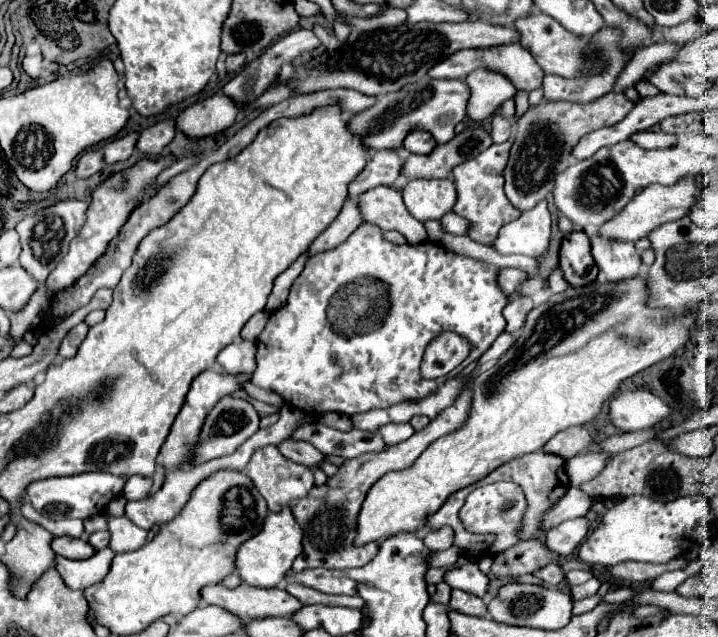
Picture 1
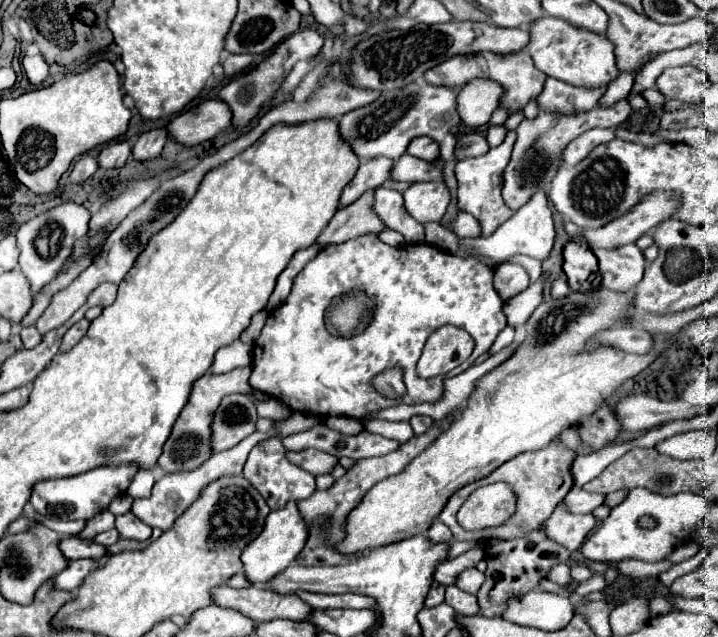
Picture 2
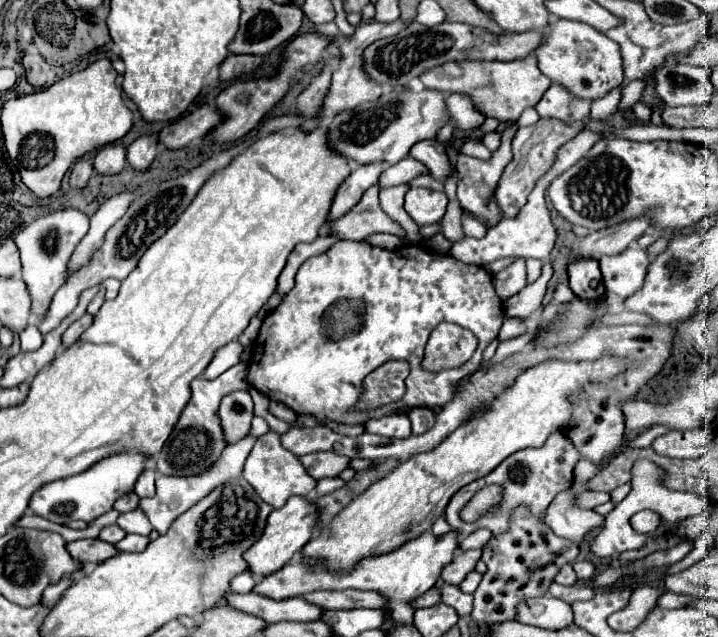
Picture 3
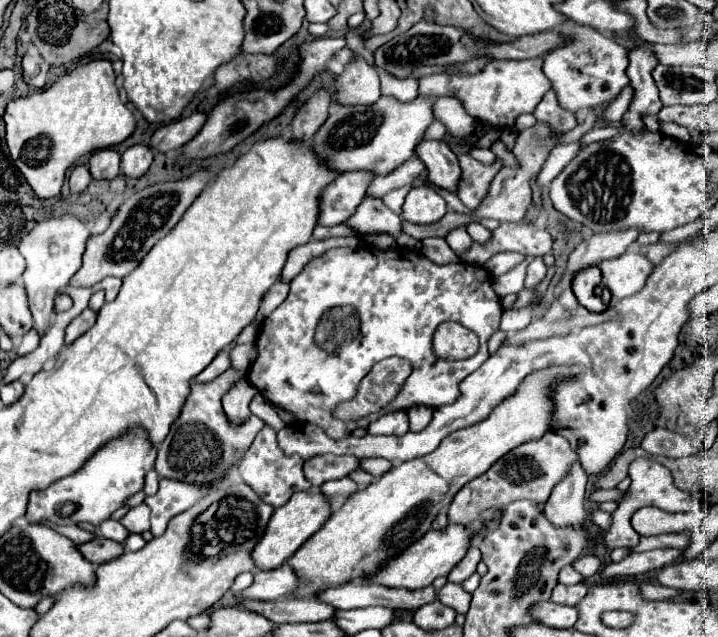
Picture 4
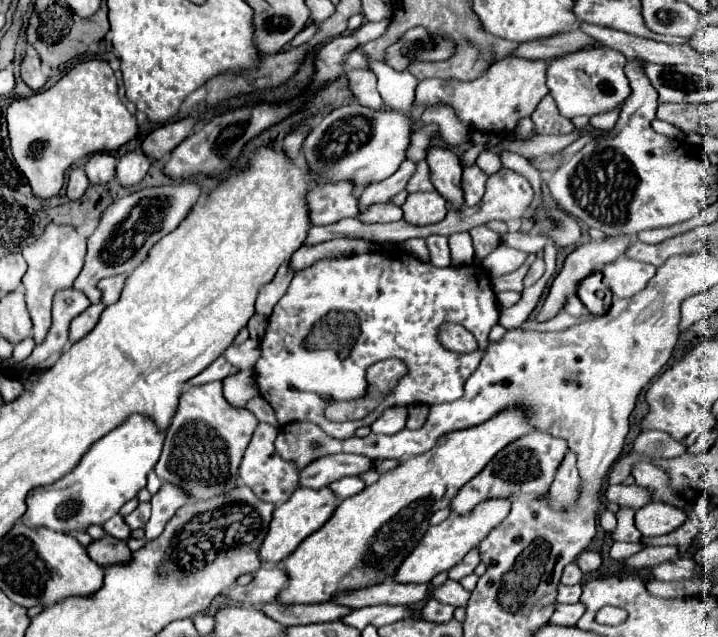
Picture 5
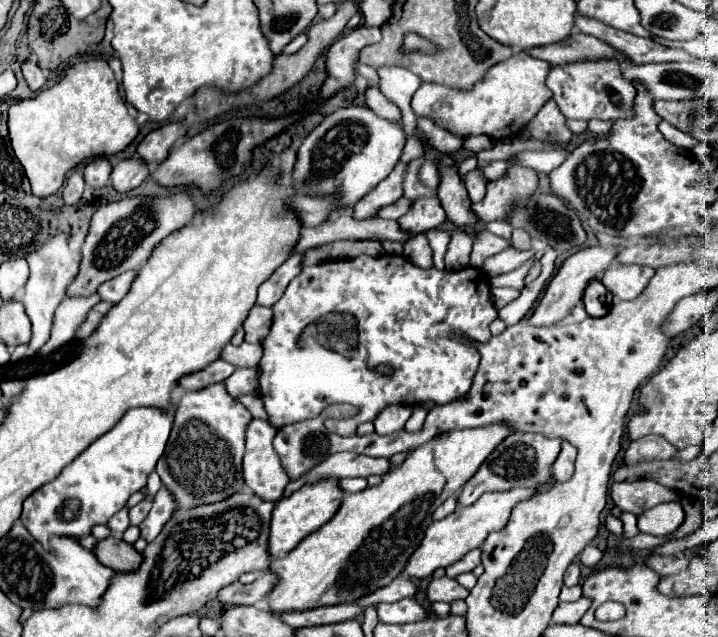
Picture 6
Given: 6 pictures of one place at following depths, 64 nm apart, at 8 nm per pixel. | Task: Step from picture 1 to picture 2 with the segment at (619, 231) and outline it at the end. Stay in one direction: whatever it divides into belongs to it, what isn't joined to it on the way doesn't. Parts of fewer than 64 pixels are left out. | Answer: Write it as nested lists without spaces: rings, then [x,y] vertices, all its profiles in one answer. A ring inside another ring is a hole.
[[[652,192],[652,196],[640,200],[628,216],[612,220],[612,224],[604,228],[590,230],[584,238],[590,248],[618,248],[636,242],[650,228],[672,218],[672,212],[676,212],[676,196],[672,196],[672,192]]]

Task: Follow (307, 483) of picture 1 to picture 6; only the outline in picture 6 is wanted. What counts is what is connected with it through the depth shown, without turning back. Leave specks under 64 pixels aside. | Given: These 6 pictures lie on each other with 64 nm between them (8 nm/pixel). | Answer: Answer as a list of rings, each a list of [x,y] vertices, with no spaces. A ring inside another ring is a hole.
[[[254,418],[248,424],[248,436],[246,436],[246,454],[244,454],[244,464],[242,464],[242,476],[246,486],[260,496],[262,500],[268,502],[278,502],[284,498],[284,490],[290,484],[290,476],[284,472],[284,466],[280,464],[280,458],[274,452],[272,440],[276,436],[276,428],[272,428],[270,422]]]

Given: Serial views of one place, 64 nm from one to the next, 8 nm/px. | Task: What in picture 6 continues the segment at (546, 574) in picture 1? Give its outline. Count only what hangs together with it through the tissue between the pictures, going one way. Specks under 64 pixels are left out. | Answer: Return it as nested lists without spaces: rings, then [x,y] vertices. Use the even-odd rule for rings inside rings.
[[[572,562],[572,564],[566,568],[564,584],[566,584],[566,586],[576,586],[576,584],[580,584],[580,566],[578,566],[576,562]]]

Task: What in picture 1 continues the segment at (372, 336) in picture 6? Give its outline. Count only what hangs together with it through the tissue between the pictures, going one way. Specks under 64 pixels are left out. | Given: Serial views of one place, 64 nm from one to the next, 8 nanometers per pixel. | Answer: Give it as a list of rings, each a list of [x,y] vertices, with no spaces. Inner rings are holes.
[[[364,222],[360,224],[360,228],[344,242],[340,244],[338,248],[334,250],[328,250],[328,252],[320,252],[316,256],[310,256],[308,258],[308,264],[304,266],[302,274],[294,280],[292,288],[290,288],[290,296],[286,300],[286,306],[278,308],[270,318],[268,318],[268,324],[266,328],[262,330],[262,334],[258,336],[258,354],[256,354],[256,372],[252,374],[252,382],[260,388],[266,388],[266,390],[274,390],[278,392],[286,404],[306,412],[306,414],[326,414],[326,412],[340,412],[340,414],[358,414],[358,412],[368,412],[368,410],[374,410],[374,408],[390,408],[398,402],[404,402],[404,400],[422,400],[426,398],[430,392],[434,392],[440,384],[444,384],[446,380],[458,376],[470,362],[478,360],[488,348],[490,344],[502,334],[504,326],[506,326],[506,320],[502,316],[502,310],[504,306],[508,304],[508,296],[500,290],[500,284],[496,282],[496,276],[498,276],[500,268],[494,266],[494,264],[488,264],[488,262],[482,262],[482,260],[476,260],[476,258],[470,258],[470,256],[464,256],[464,254],[456,254],[436,242],[420,242],[420,244],[404,244],[404,246],[398,246],[398,244],[392,244],[384,238],[384,230],[382,228],[376,228],[374,224],[370,222]],[[442,332],[456,332],[458,336],[466,338],[472,346],[470,350],[470,356],[456,368],[452,370],[450,374],[442,376],[442,378],[436,378],[436,380],[424,380],[420,376],[420,364],[422,364],[422,358],[424,358],[424,352],[428,348],[428,344],[440,336]]]

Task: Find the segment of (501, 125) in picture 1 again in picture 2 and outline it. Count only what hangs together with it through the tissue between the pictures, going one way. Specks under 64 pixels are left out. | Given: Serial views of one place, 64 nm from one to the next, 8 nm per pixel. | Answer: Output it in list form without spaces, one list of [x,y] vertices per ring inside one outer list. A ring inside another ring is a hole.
[[[490,126],[490,128],[488,128],[488,134],[486,134],[490,146],[502,144],[502,142],[504,142],[504,136],[506,136],[506,128],[504,128],[504,126]]]

